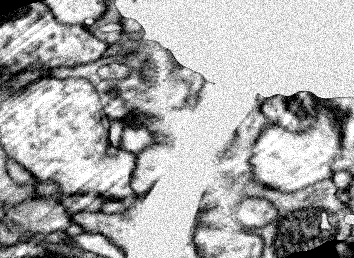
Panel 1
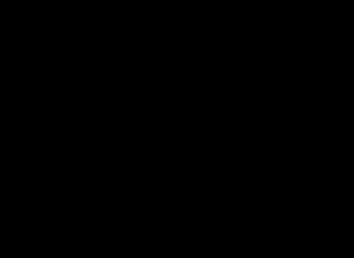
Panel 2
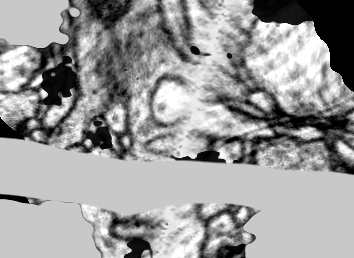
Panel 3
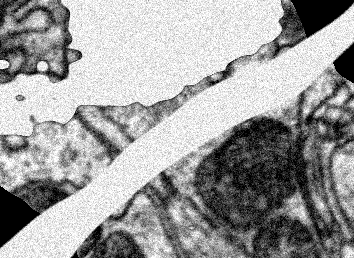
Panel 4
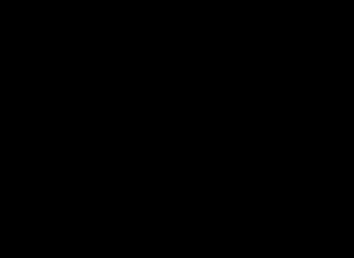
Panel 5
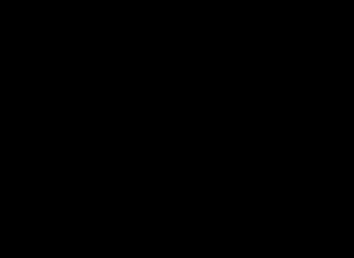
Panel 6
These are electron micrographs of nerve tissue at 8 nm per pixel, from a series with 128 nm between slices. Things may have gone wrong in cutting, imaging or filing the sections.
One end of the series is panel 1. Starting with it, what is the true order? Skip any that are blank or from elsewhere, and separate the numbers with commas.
1, 3, 4

